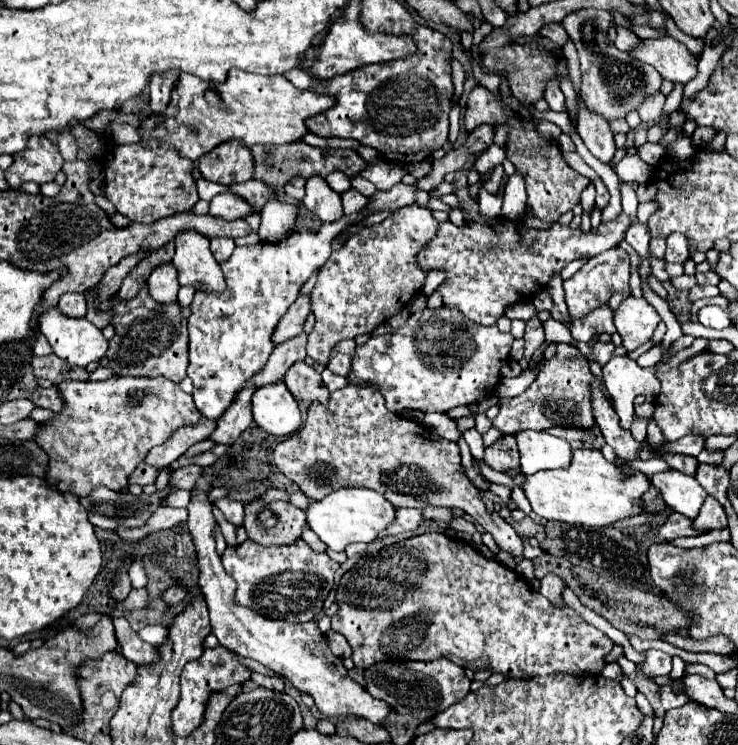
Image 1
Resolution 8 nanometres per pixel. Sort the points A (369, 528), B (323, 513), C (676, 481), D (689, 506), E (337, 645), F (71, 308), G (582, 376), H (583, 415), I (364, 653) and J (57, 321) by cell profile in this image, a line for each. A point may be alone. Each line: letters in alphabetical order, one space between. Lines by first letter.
A B
C D
E
F
G H
I
J

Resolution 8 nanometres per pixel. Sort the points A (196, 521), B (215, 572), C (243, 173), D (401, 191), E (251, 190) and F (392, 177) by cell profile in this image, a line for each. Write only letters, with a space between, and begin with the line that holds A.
A B
C
D
E
F

